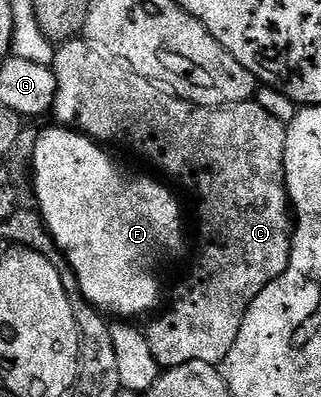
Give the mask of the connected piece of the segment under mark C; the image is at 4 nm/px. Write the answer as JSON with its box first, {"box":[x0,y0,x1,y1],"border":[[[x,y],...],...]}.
{"box":[50,39,294,369],"border":[[[87,39],[63,42],[57,48],[50,68],[56,72],[58,79],[58,91],[51,111],[57,126],[75,129],[108,147],[129,145],[154,168],[161,169],[165,178],[181,181],[192,192],[196,213],[200,216],[200,254],[188,278],[181,283],[176,302],[168,310],[165,308],[159,315],[153,316],[147,322],[146,332],[152,360],[157,366],[173,369],[191,361],[219,366],[226,355],[230,355],[234,339],[238,339],[238,331],[250,303],[254,303],[254,299],[258,299],[260,292],[274,283],[274,279],[281,277],[290,263],[294,210],[284,182],[286,125],[264,110],[256,99],[231,107],[193,105],[149,77],[134,72],[119,57],[112,56],[108,50],[93,45]]]}

